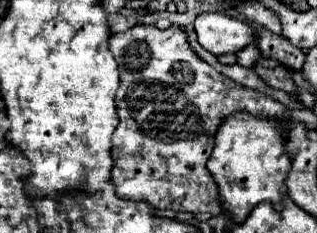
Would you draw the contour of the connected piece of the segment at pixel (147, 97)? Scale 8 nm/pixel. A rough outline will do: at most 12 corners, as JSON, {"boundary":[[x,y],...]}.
{"boundary":[[187,32],[111,36],[121,198],[219,214],[213,136],[285,106],[195,54]]}

